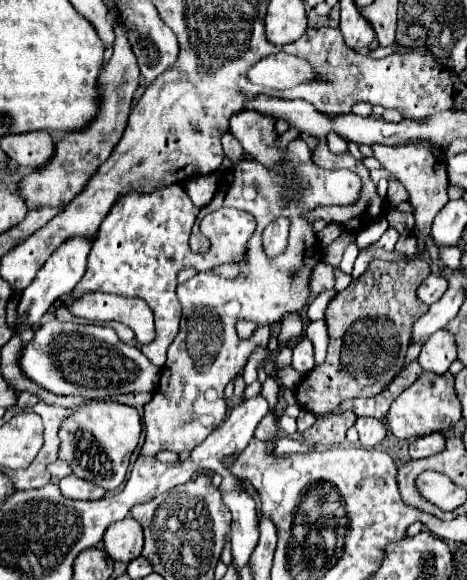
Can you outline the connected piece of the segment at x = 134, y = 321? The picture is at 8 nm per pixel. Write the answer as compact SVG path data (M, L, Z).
M92 293L84 295L76 301L64 303L68 311L76 317L88 319L92 323L106 323L106 321L120 321L128 325L136 333L136 341L146 345L152 343L156 337L154 331L154 315L148 311L146 303L128 301L118 295L104 295Z

